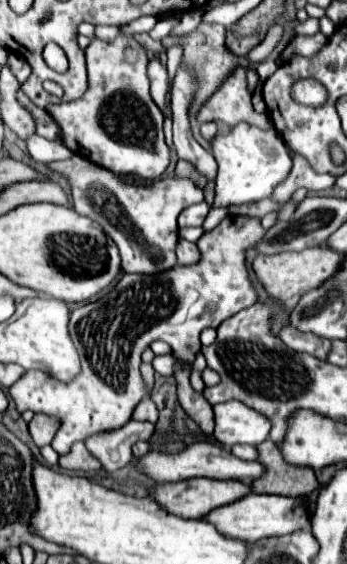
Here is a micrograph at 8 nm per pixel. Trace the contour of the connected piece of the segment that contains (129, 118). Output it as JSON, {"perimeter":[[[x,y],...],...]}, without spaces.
{"perimeter":[[[119,31],[119,35],[113,41],[101,41],[95,37],[85,49],[85,57],[89,75],[89,89],[85,91],[85,95],[77,101],[53,103],[45,107],[47,113],[53,117],[53,121],[59,125],[63,143],[75,155],[85,157],[87,161],[97,163],[99,167],[105,167],[109,171],[133,175],[143,181],[159,179],[169,165],[169,147],[165,145],[163,137],[163,113],[149,95],[147,51],[131,35]]]}

